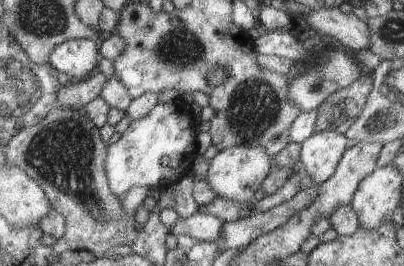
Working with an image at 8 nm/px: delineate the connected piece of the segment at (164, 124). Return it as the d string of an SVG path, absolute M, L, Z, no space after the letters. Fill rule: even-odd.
M177 101L157 103L147 115L130 121L119 139L109 145L108 159L105 159L105 171L108 172L108 185L112 195L118 200L132 187L157 185L163 191L163 185L175 184L181 175L191 167L195 159L195 141L193 141L193 123L191 110Z

